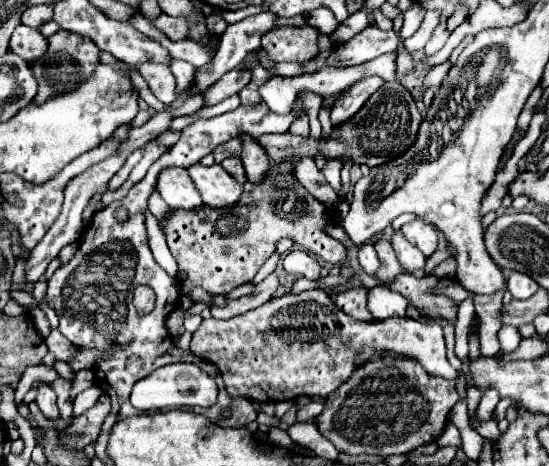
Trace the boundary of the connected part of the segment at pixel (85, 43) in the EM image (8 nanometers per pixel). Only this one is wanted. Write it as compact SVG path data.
M59 30L55 36L51 36L47 56L43 56L39 62L31 64L31 70L39 82L39 92L33 102L45 102L47 98L51 98L63 90L69 90L71 86L79 86L79 82L85 82L87 78L91 78L95 66L99 64L99 52L101 50L87 36L81 36L81 34L75 34L69 30Z

